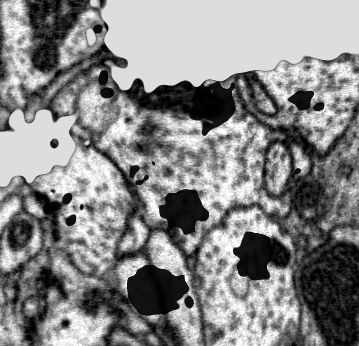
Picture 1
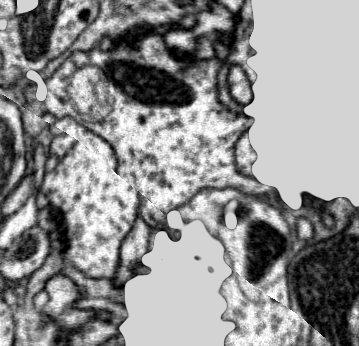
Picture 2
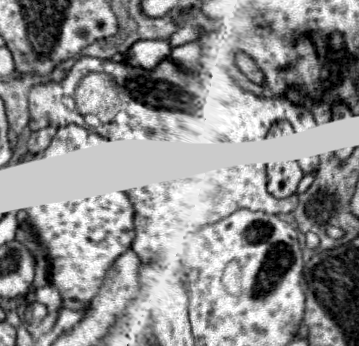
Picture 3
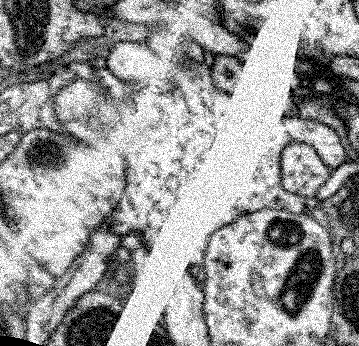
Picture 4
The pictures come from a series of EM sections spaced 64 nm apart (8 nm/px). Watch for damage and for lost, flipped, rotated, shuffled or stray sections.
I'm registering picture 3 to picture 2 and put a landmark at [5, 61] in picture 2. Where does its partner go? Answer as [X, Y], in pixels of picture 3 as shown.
[14, 64]

